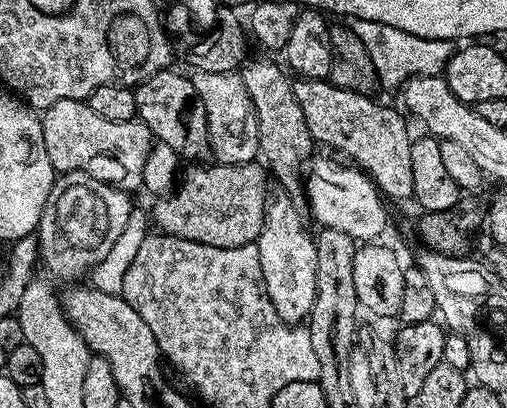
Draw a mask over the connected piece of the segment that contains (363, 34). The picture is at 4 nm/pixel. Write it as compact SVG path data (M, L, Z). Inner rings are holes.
M351 16L347 23L350 30L363 41L367 54L371 54L371 62L375 62L377 77L381 79L381 88L385 90L400 89L415 76L442 75L455 51L452 40L419 38L415 34L407 34L407 30L395 30L395 26L387 26L383 22L360 20Z

